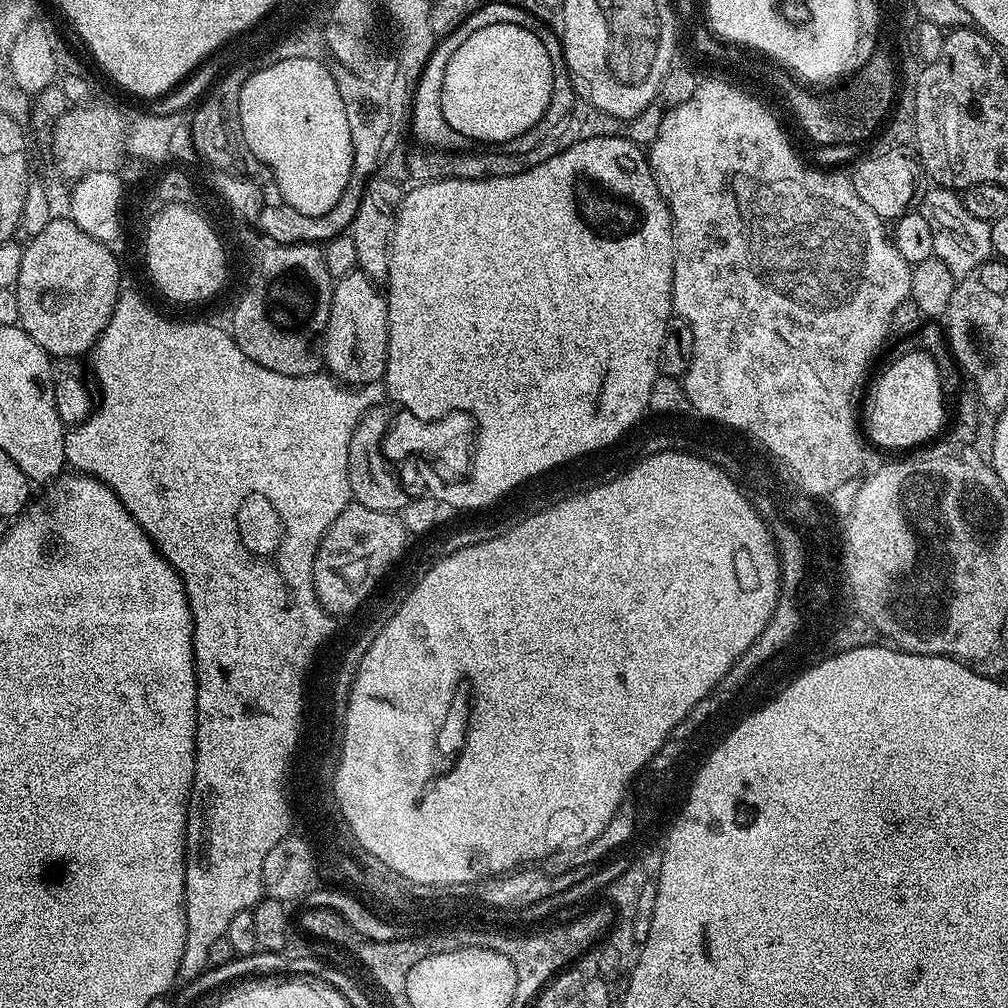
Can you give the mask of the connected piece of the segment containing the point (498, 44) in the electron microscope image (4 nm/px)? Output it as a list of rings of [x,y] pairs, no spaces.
[[[498,24],[476,28],[462,46],[451,49],[444,62],[442,78],[442,114],[446,122],[457,131],[474,140],[498,140],[501,136],[520,136],[539,122],[542,115],[542,96],[532,84],[552,80],[550,57],[542,42],[522,26]]]

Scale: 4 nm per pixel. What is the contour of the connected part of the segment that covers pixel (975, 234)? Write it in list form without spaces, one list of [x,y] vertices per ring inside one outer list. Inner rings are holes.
[[[932,186],[925,195],[921,195],[918,210],[933,231],[933,255],[946,263],[957,279],[991,259],[993,246],[990,239],[990,224],[971,214],[970,210],[966,209],[963,199],[953,189]]]

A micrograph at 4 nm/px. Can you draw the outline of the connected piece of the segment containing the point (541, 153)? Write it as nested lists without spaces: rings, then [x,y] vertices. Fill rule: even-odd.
[[[592,108],[588,112],[577,111],[560,129],[559,133],[547,137],[538,146],[528,153],[512,153],[507,150],[501,152],[472,152],[465,151],[435,151],[420,150],[408,156],[408,172],[413,176],[413,181],[427,182],[430,180],[489,180],[490,178],[510,178],[512,175],[522,174],[558,153],[572,147],[578,142],[589,140],[595,136],[616,134],[621,131],[622,121],[614,114],[606,114],[602,110]]]

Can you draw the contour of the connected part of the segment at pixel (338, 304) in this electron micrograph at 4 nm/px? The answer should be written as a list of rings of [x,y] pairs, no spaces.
[[[353,270],[332,286],[330,318],[322,341],[322,364],[335,379],[349,386],[383,381],[388,361],[388,302],[377,281]]]

